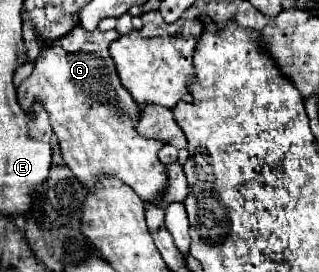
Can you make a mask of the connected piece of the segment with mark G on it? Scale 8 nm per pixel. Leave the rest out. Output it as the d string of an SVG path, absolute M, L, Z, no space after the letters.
M75 26L65 38L53 44L37 38L41 52L31 76L17 88L17 98L27 112L31 112L35 102L43 104L53 132L59 138L61 156L85 188L91 188L97 172L103 170L129 184L141 200L159 202L161 192L167 188L165 166L157 158L163 144L143 138L135 130L139 120L137 104L121 86L109 54L109 44L115 38L119 38L115 30L87 32L81 26Z

